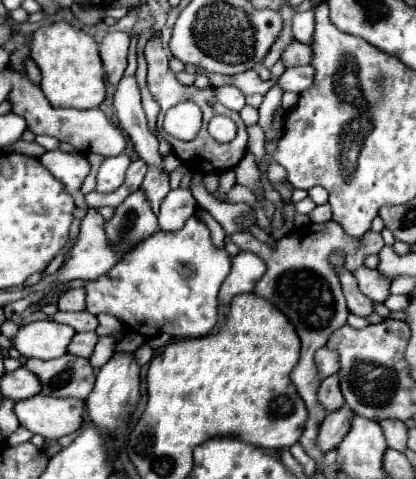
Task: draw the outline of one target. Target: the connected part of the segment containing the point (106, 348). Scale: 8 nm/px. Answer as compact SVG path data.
M113 336L99 338L99 342L97 342L95 350L93 350L93 356L89 358L91 366L93 368L101 368L113 356L113 346L115 346L115 338Z

